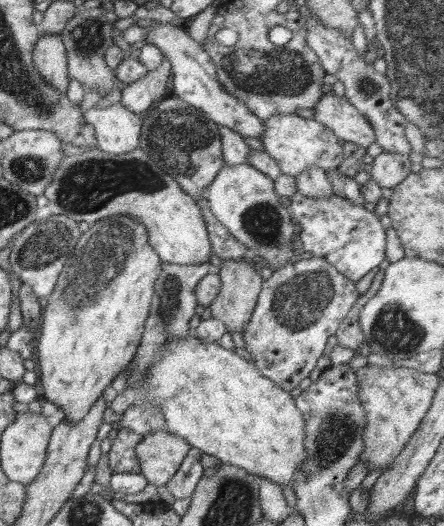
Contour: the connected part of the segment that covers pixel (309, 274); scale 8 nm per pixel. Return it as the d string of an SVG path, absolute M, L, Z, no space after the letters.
M313 256L282 265L280 270L273 272L269 280L264 280L252 316L241 330L246 343L245 349L254 359L251 363L262 376L272 380L282 390L290 391L296 388L317 366L318 358L328 349L327 345L332 343L340 321L350 312L358 297L355 283L338 272L335 266L324 258Z

